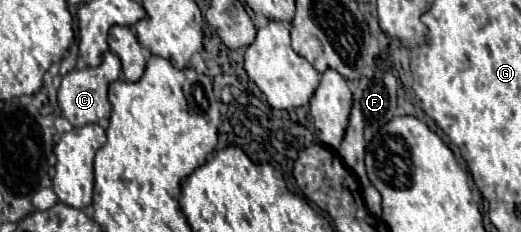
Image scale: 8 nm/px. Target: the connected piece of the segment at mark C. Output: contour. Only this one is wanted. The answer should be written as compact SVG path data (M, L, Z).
M113 52L103 54L103 62L95 68L87 66L83 70L71 70L63 76L59 86L59 108L63 116L71 122L71 126L85 126L91 122L99 122L101 118L109 118L109 100L107 100L107 88L109 82L117 80L121 76L121 62Z

